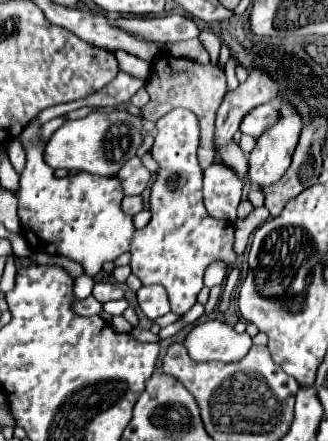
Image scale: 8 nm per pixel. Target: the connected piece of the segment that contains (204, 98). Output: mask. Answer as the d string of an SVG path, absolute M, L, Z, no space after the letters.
M161 53L159 59L151 65L145 89L151 95L151 101L139 109L143 119L157 121L159 117L163 117L167 111L171 111L175 107L185 107L197 115L199 127L201 127L201 141L199 141L199 149L197 149L197 159L199 159L201 169L207 169L215 159L215 147L213 147L215 111L219 109L219 103L223 101L223 95L227 93L225 73L221 69L213 67L211 63L201 65L201 63L195 63L189 59L179 59L179 57Z

